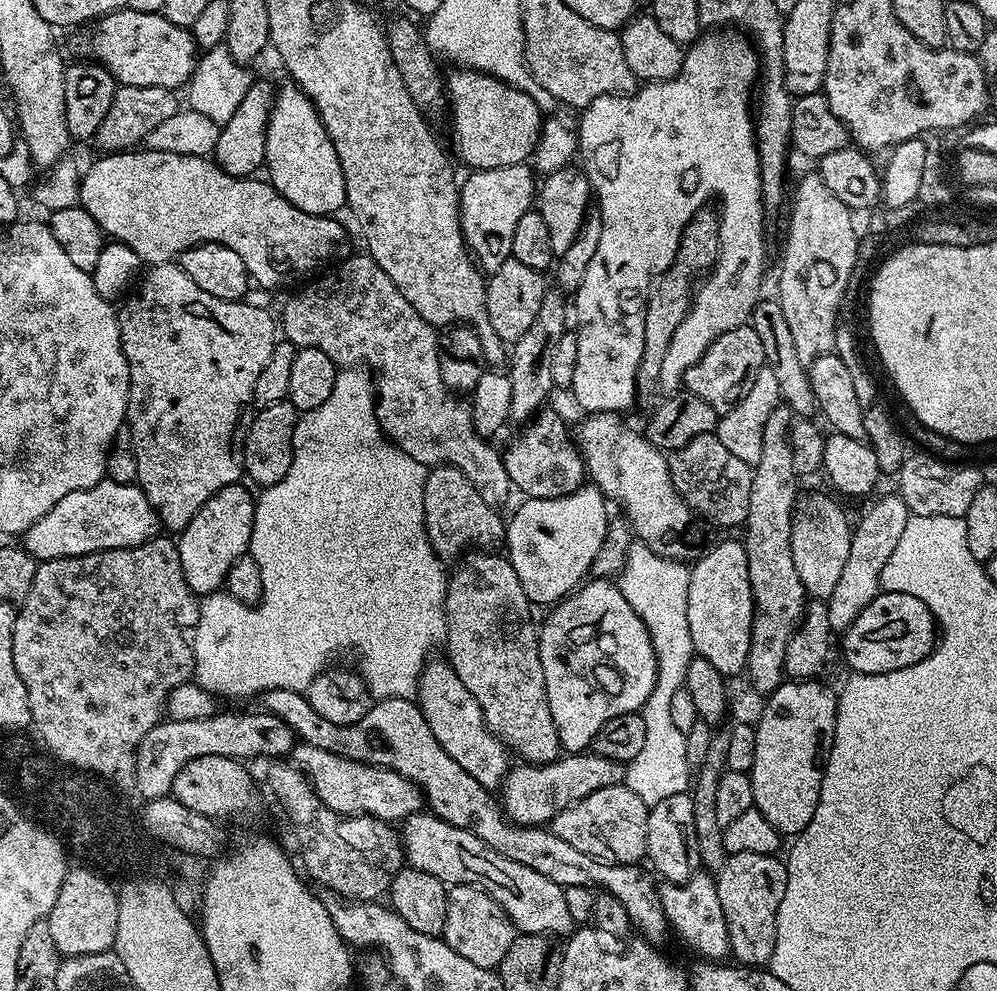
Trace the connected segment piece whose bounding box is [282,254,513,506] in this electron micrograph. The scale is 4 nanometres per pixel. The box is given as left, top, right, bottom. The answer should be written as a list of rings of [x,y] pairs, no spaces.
[[[367,254],[361,256],[352,256],[345,264],[337,263],[329,276],[324,276],[321,280],[316,280],[313,284],[296,292],[284,304],[284,324],[282,320],[282,332],[289,342],[296,345],[297,349],[301,348],[322,348],[325,350],[333,350],[332,348],[344,348],[348,344],[348,340],[352,340],[352,344],[356,348],[364,347],[369,352],[368,360],[373,364],[371,367],[375,372],[374,391],[376,393],[376,416],[380,420],[380,429],[384,431],[384,435],[402,449],[406,454],[410,454],[410,458],[414,458],[418,463],[425,466],[435,466],[437,464],[453,464],[458,470],[462,470],[462,474],[466,474],[466,478],[470,478],[470,482],[474,486],[474,490],[478,490],[478,494],[482,494],[482,498],[486,498],[486,502],[493,506],[500,506],[500,503],[507,498],[508,492],[513,491],[510,478],[506,474],[504,460],[499,451],[495,452],[491,448],[489,441],[478,434],[478,430],[474,430],[474,422],[472,421],[472,410],[467,403],[464,404],[463,399],[457,398],[450,389],[442,382],[442,370],[440,369],[440,346],[438,343],[438,332],[431,324],[418,314],[418,310],[414,310],[414,306],[410,306],[410,302],[406,302],[406,298],[402,298],[402,294],[394,286],[394,282],[390,282],[390,278],[382,269],[372,261],[372,257]]]

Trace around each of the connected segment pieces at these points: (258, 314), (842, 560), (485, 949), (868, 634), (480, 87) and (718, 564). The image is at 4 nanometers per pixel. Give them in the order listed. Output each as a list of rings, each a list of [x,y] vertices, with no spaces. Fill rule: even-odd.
[[[156,262],[151,265],[152,268],[148,273],[143,273],[142,279],[135,285],[134,291],[123,301],[122,306],[118,312],[118,319],[120,322],[120,345],[124,351],[124,357],[128,363],[128,369],[130,370],[130,386],[128,387],[128,415],[126,417],[126,428],[127,431],[132,431],[132,440],[130,439],[130,447],[132,453],[136,455],[136,465],[138,466],[138,474],[136,475],[136,483],[139,484],[141,492],[146,494],[146,498],[150,502],[150,506],[154,506],[154,510],[160,515],[161,525],[169,533],[179,534],[183,532],[186,525],[192,521],[194,514],[198,514],[198,510],[202,505],[208,501],[211,496],[214,495],[218,490],[222,490],[228,484],[237,483],[245,475],[244,470],[244,433],[248,431],[249,421],[246,417],[249,415],[248,407],[253,407],[254,401],[252,395],[254,394],[254,382],[258,382],[258,374],[262,374],[262,369],[266,366],[266,362],[270,362],[270,354],[274,350],[274,346],[278,342],[278,324],[272,321],[272,316],[264,308],[259,308],[256,304],[248,304],[249,302],[241,302],[238,300],[223,300],[222,298],[214,298],[214,294],[206,294],[206,290],[202,290],[198,286],[194,286],[194,282],[190,277],[180,269],[179,263],[172,262]]]
[[[808,492],[797,495],[796,506],[792,510],[790,530],[790,554],[794,558],[794,570],[802,578],[802,586],[809,597],[827,601],[838,586],[838,577],[846,567],[846,557],[850,554],[853,525],[848,524],[848,516],[824,492]]]
[[[454,884],[448,888],[446,926],[442,939],[450,946],[450,950],[454,950],[454,954],[462,954],[462,958],[474,962],[474,966],[495,969],[502,958],[506,958],[506,950],[510,950],[516,935],[517,930],[506,910],[502,910],[502,906],[498,906],[490,894],[474,884]]]
[[[881,591],[862,610],[850,627],[844,629],[838,648],[844,651],[844,660],[853,673],[886,674],[914,666],[930,655],[936,647],[938,625],[932,612],[914,594]]]
[[[452,70],[446,76],[446,100],[452,103],[456,148],[472,170],[523,164],[536,148],[542,127],[542,109],[522,90],[495,80],[486,72]]]
[[[739,539],[720,540],[705,556],[704,553],[697,555],[690,568],[690,590],[686,598],[686,622],[690,622],[692,651],[710,662],[725,678],[739,672],[741,675],[747,669],[753,611],[743,543]]]

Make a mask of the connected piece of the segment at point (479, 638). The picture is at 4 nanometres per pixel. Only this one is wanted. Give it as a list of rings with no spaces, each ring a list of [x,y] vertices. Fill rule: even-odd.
[[[472,550],[463,557],[464,564],[460,564],[456,569],[451,569],[448,576],[448,589],[444,595],[444,615],[446,617],[446,641],[448,640],[448,654],[446,660],[452,665],[452,669],[457,672],[458,678],[462,680],[462,685],[470,690],[474,696],[481,712],[484,715],[485,726],[489,731],[501,740],[513,753],[520,755],[521,761],[529,764],[548,764],[561,755],[562,749],[558,730],[554,726],[554,720],[550,718],[550,706],[546,702],[546,682],[542,674],[542,658],[540,657],[540,642],[538,639],[538,628],[534,623],[532,625],[532,612],[528,595],[522,590],[522,582],[518,582],[518,574],[514,566],[509,562],[507,555],[500,554],[495,556],[492,550]]]

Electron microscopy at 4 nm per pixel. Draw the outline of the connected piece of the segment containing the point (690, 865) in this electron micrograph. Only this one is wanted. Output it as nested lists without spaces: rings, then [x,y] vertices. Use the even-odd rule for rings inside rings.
[[[687,791],[673,794],[649,807],[646,822],[646,860],[647,863],[652,863],[651,871],[661,881],[670,884],[684,884],[701,871],[698,834],[694,831],[694,802]]]

